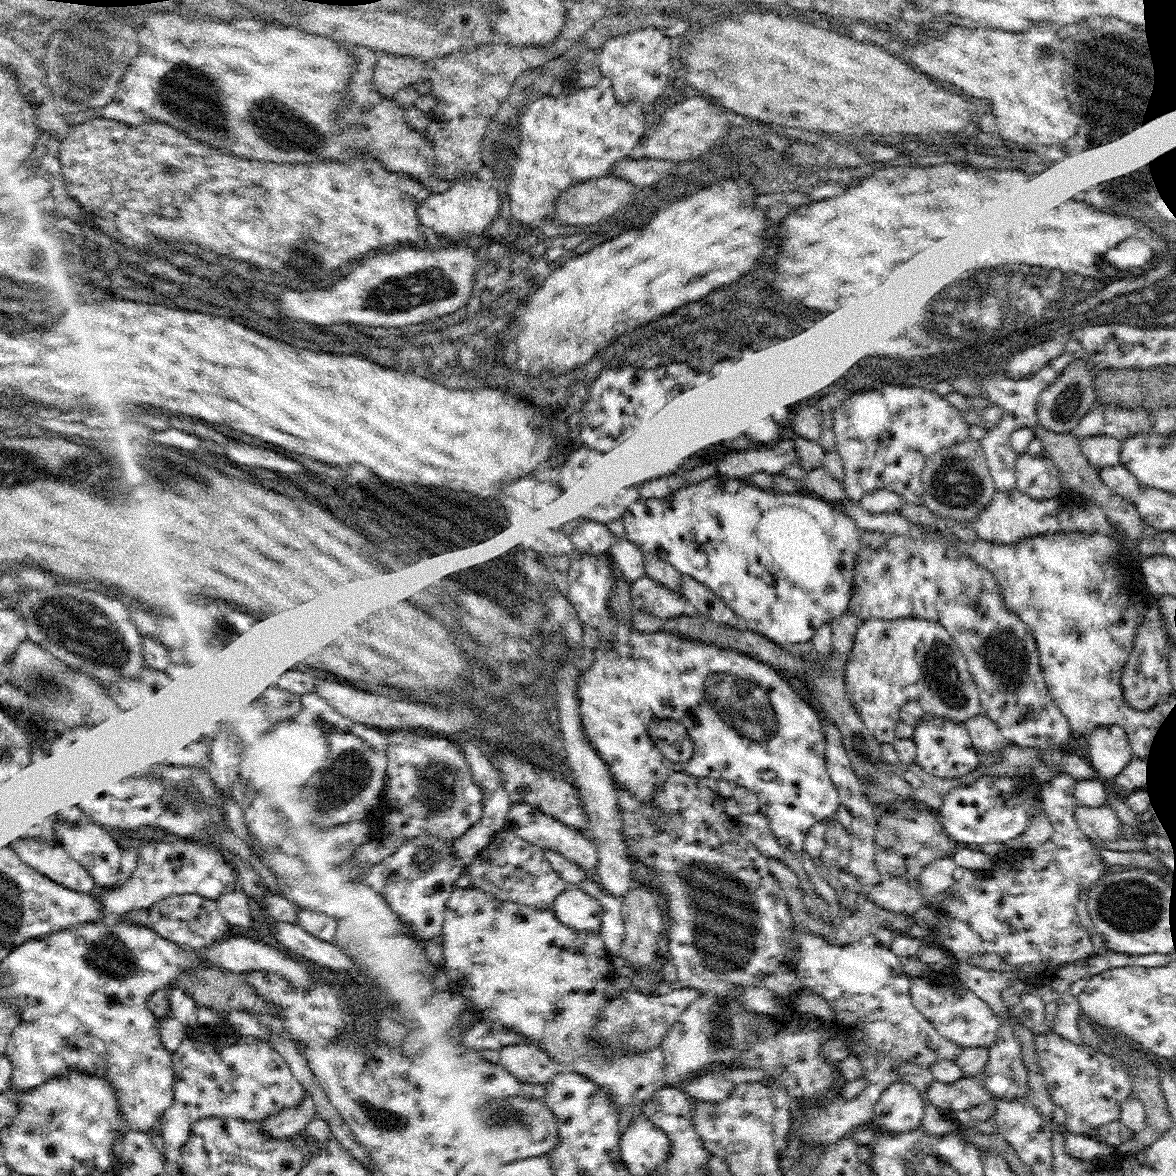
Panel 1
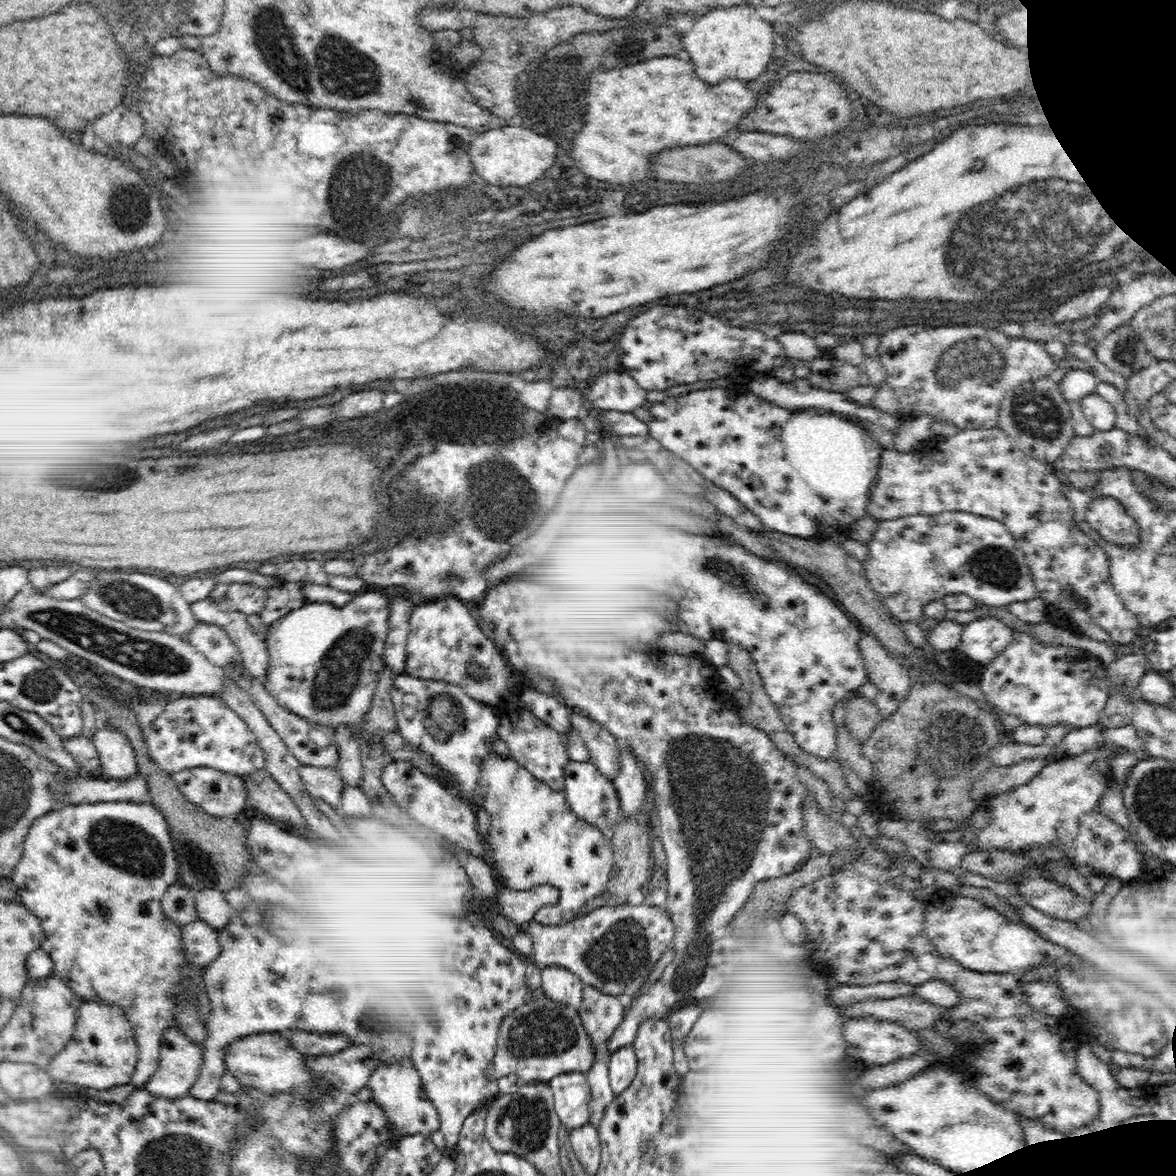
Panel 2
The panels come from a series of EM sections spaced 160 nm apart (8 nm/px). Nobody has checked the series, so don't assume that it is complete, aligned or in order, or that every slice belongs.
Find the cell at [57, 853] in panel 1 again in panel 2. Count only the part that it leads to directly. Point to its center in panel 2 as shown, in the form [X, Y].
[85, 751]

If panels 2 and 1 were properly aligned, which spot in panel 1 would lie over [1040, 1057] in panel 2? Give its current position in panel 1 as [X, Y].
[1018, 1129]

